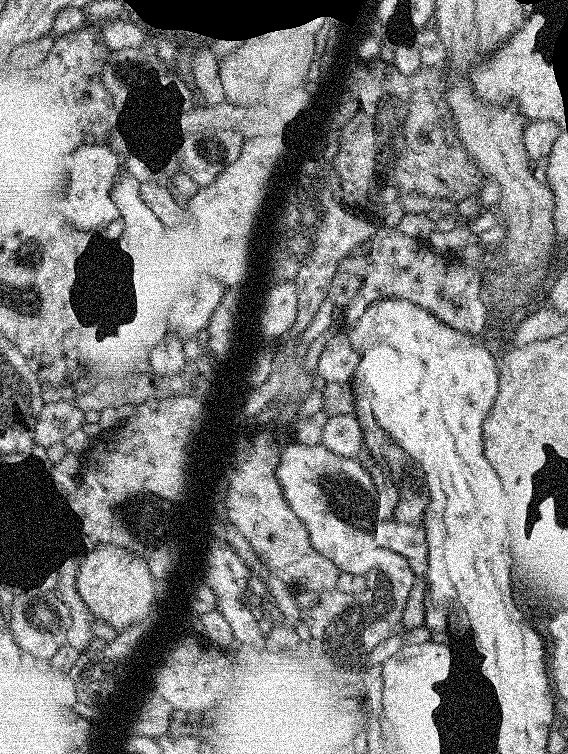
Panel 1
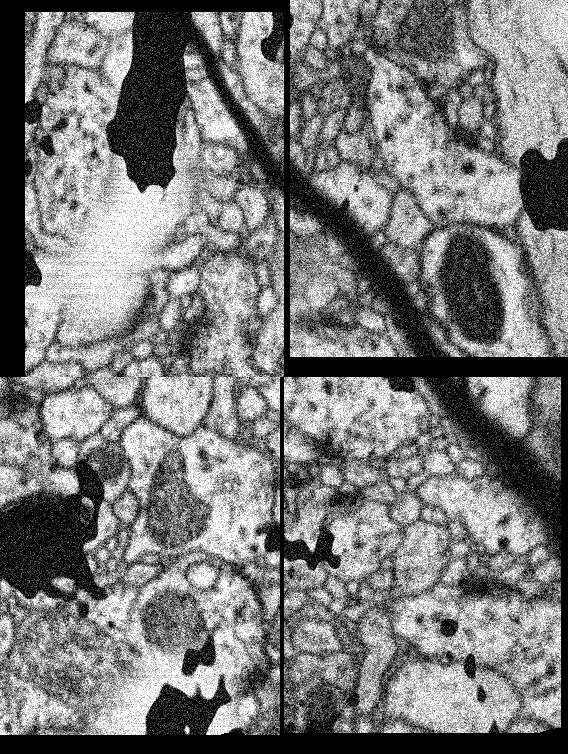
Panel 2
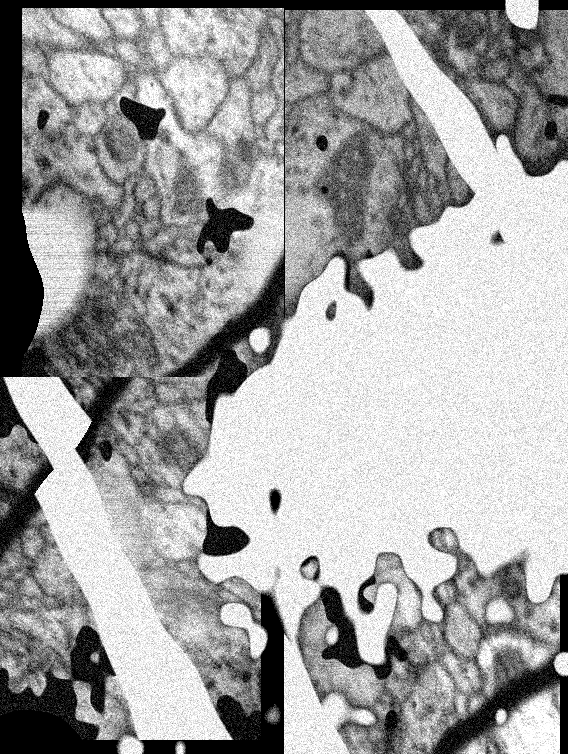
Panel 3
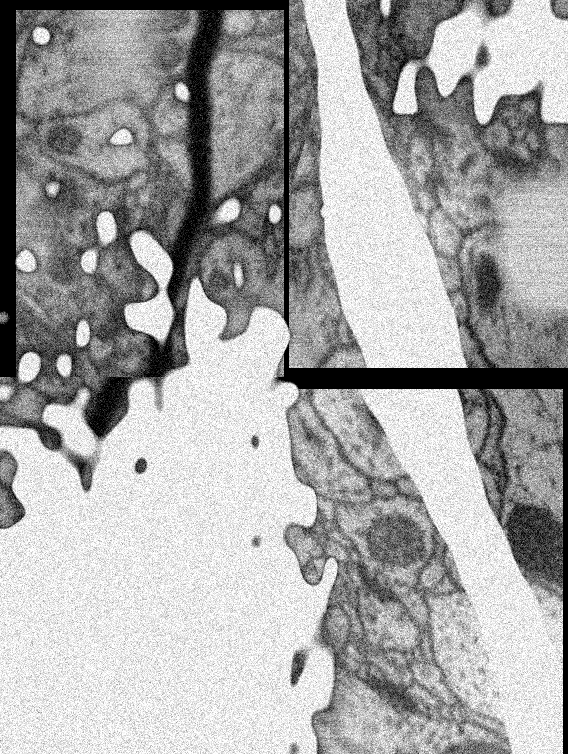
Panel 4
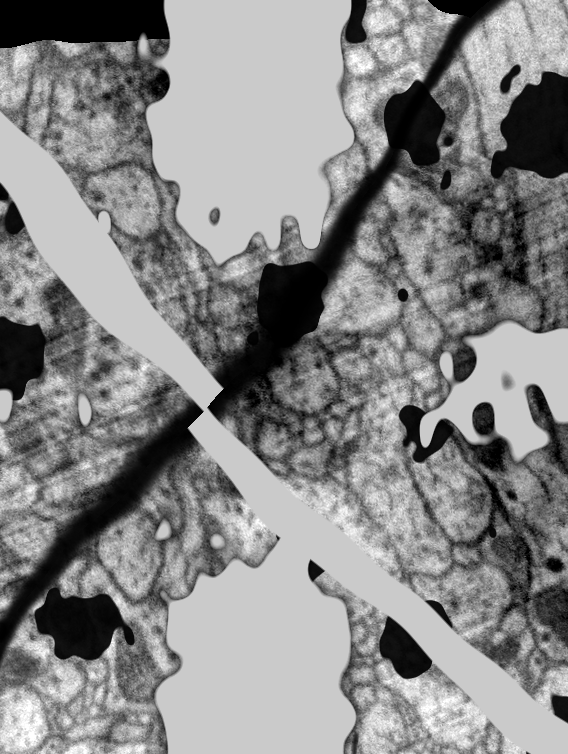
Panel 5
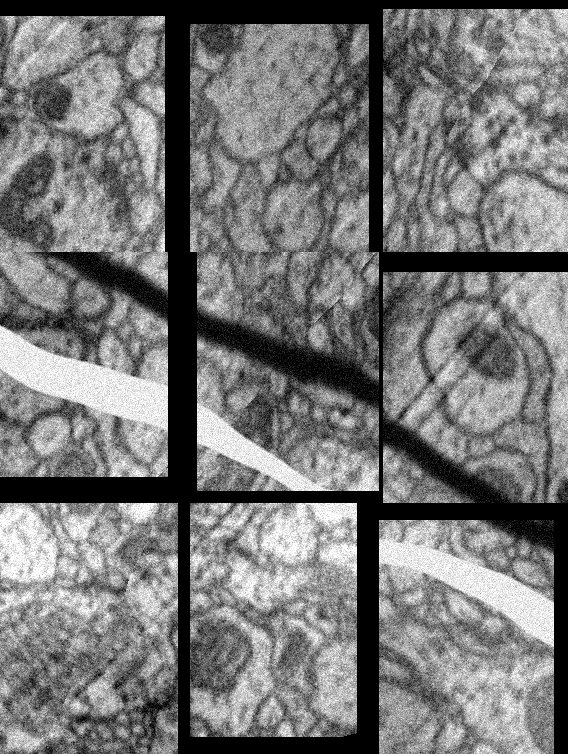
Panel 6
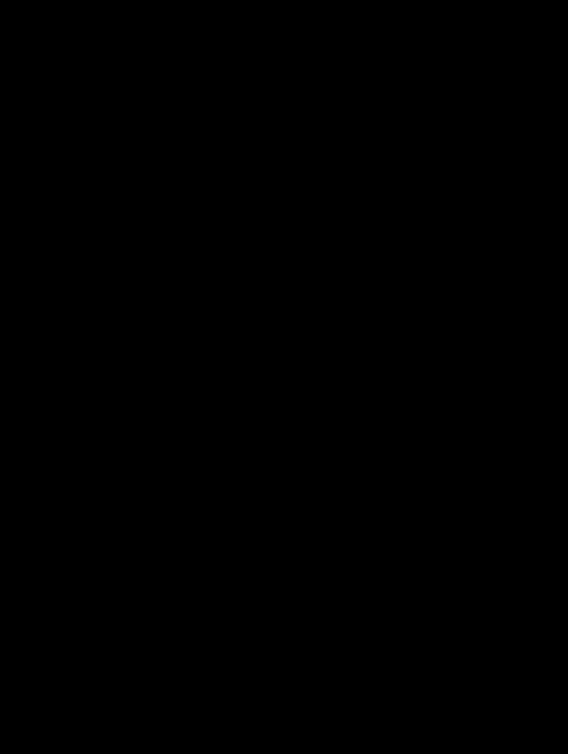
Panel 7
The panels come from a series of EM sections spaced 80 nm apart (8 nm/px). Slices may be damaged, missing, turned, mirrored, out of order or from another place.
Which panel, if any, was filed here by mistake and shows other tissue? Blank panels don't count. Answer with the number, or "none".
none

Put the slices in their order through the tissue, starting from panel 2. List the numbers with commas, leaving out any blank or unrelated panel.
2, 5, 3, 4, 6, 1

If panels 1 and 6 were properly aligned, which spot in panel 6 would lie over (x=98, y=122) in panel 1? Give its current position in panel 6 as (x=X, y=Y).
(x=92, y=31)

